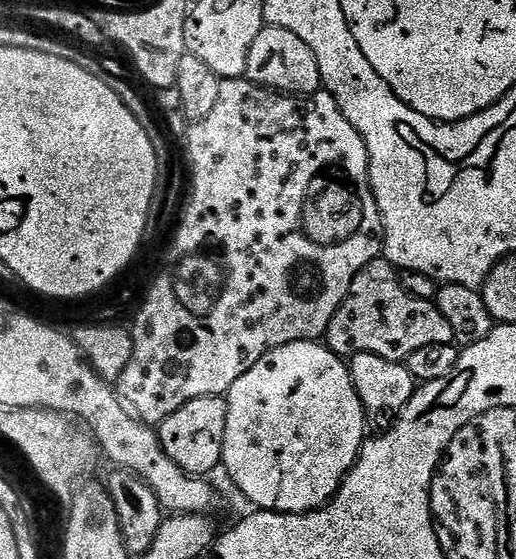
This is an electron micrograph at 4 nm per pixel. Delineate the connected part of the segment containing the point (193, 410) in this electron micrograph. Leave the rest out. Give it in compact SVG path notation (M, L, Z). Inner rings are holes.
M225 397L201 398L184 404L168 420L157 427L158 438L162 442L164 452L182 469L186 476L210 476L219 469L224 448L224 428L228 420L228 408Z

